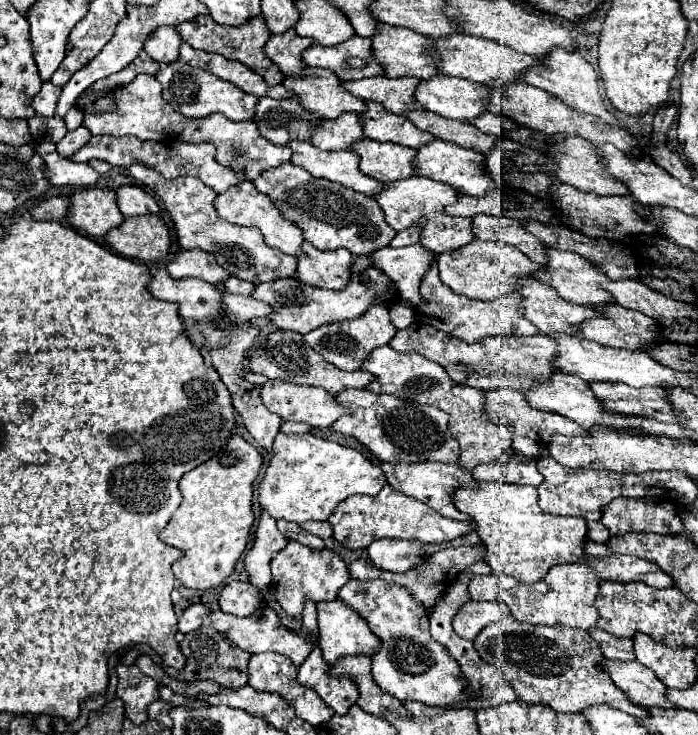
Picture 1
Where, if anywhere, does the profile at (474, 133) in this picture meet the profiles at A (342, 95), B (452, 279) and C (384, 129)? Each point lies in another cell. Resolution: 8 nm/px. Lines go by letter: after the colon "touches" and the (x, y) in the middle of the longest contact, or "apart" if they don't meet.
A: apart
B: apart
C: touches (418, 127)

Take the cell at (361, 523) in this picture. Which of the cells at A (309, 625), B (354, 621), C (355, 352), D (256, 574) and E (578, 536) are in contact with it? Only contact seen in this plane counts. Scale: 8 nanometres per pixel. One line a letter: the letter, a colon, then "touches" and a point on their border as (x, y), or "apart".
A: apart
B: apart
C: apart
D: apart
E: touches (472, 522)

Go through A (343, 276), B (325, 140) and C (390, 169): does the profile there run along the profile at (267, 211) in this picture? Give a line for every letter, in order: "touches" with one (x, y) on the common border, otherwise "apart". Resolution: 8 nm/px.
A: touches (302, 249)
B: apart
C: apart

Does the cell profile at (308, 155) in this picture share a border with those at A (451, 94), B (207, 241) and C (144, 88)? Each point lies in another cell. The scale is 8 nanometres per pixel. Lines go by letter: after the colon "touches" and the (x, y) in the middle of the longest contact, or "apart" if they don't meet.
A: apart
B: apart
C: touches (291, 152)

